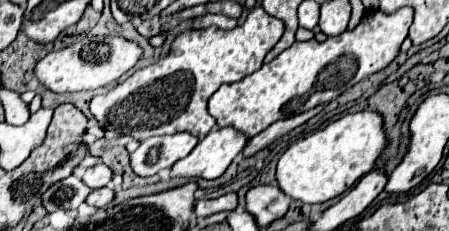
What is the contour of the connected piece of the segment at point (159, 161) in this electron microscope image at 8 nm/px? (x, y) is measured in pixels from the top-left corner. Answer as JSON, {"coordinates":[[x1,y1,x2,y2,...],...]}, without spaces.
{"coordinates":[[189,133,159,135,153,139,145,139,139,149,131,153,131,167,141,177,155,175,161,169,173,167,175,161,187,157,197,145,197,141,199,139]]}

